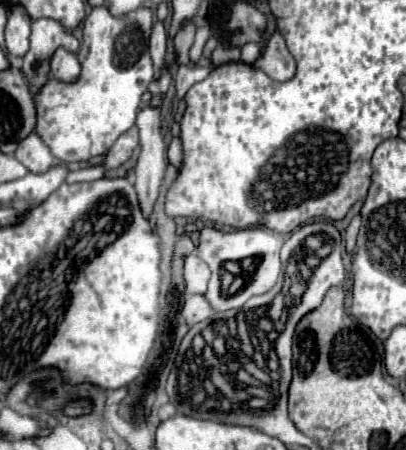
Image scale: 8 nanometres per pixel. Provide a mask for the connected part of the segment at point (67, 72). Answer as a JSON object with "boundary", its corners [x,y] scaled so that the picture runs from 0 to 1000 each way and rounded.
{"boundary":[[[145,107],[126,133],[126,164],[131,164],[131,173],[140,173],[150,182],[175,187],[175,182],[190,182],[195,164],[200,164],[200,142],[185,120]]]}

